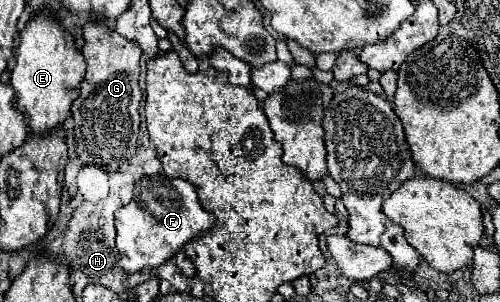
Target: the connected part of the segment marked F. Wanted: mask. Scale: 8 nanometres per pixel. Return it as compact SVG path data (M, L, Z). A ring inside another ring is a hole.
M146 176L136 184L134 188L134 198L128 206L122 206L116 212L116 248L120 252L120 266L124 272L140 272L142 268L156 268L168 258L174 256L188 240L192 240L196 234L206 232L214 224L214 216L202 210L196 194L192 194L192 184L186 184L184 180L172 180L168 176Z

